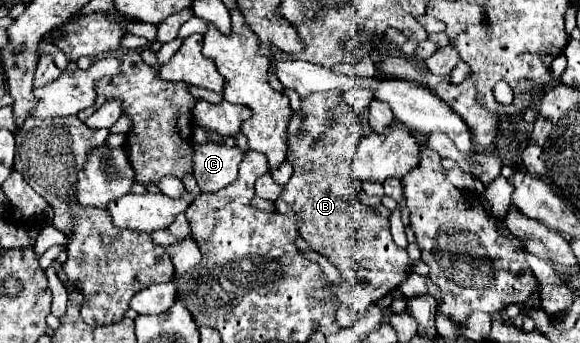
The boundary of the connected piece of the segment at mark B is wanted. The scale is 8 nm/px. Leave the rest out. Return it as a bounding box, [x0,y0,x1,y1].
[275,92,411,316]

